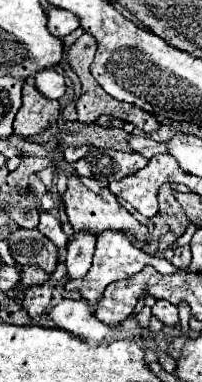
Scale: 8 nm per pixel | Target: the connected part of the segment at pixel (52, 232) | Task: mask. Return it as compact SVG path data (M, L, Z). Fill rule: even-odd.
M43 212L41 214L41 222L39 222L39 232L43 236L47 236L59 250L67 248L67 238L69 236L63 232L63 228L61 228L61 224L59 224L59 220L55 216Z

